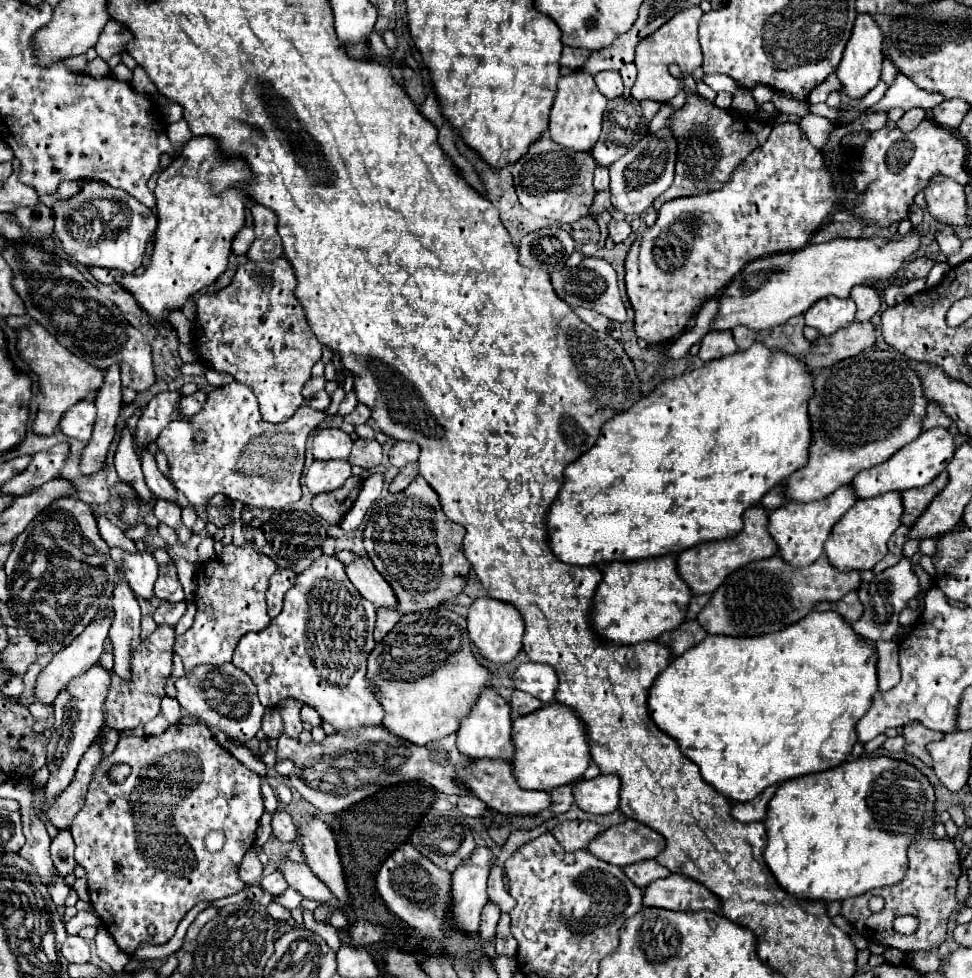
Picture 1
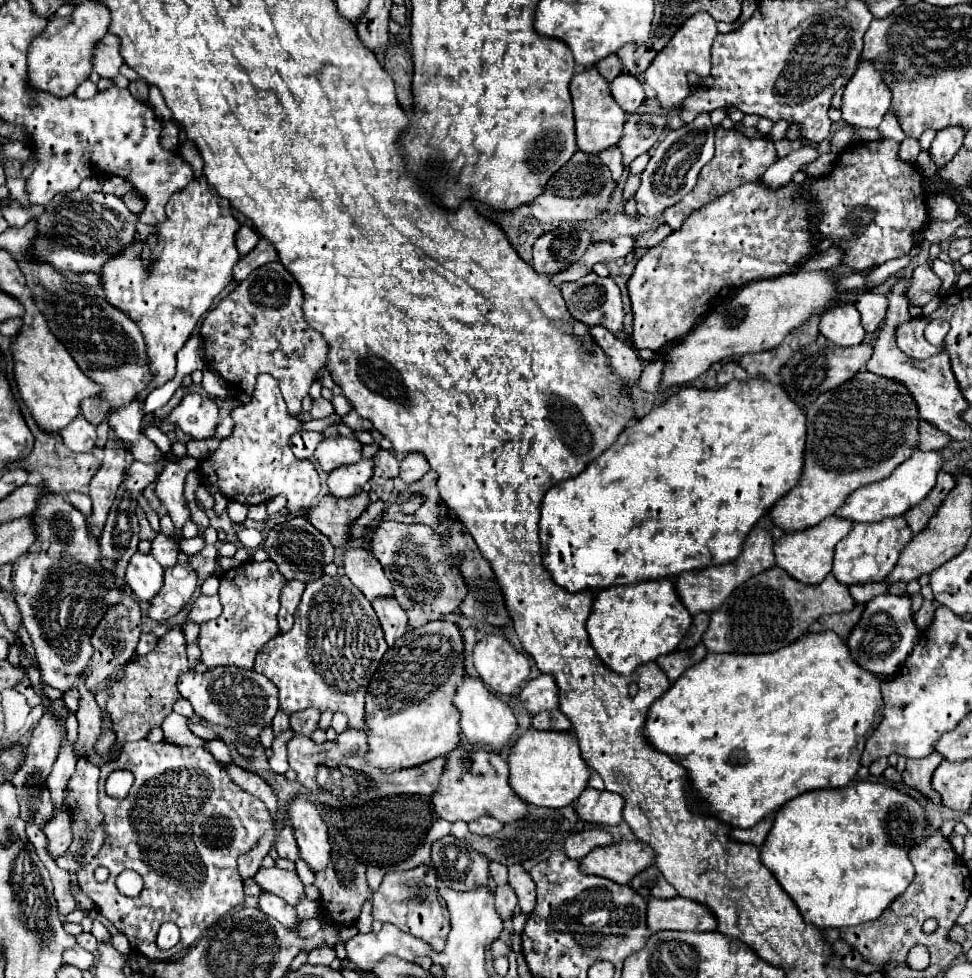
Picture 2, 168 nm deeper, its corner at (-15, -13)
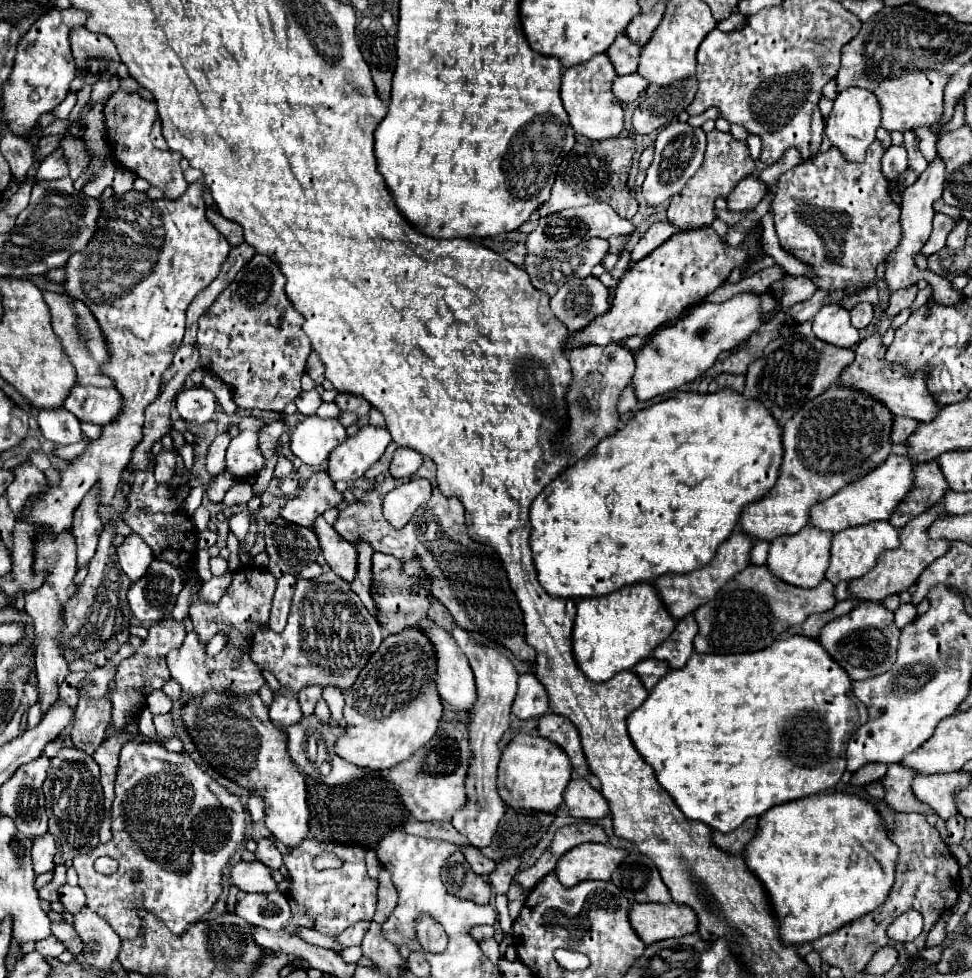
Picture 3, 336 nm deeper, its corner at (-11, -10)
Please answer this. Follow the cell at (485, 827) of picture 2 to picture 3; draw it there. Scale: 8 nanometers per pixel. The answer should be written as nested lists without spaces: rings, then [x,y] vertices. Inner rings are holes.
[[[459,625],[451,629],[457,645],[467,655],[469,665],[475,673],[475,687],[477,687],[477,699],[471,705],[471,711],[467,711],[467,731],[469,731],[469,743],[471,743],[471,761],[467,769],[467,803],[463,809],[459,809],[451,825],[469,839],[469,843],[477,849],[483,849],[491,845],[493,835],[497,833],[499,821],[505,815],[505,805],[499,799],[497,791],[497,763],[499,763],[499,739],[509,729],[509,715],[511,715],[511,703],[515,699],[517,691],[517,671],[513,663],[501,655],[499,651],[491,647],[483,647],[475,643],[467,631],[463,631]]]

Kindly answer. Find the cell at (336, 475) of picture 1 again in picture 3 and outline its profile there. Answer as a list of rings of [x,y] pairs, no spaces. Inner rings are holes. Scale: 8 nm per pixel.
[[[365,425],[347,437],[329,455],[329,475],[333,481],[355,481],[383,455],[391,435],[385,427]]]

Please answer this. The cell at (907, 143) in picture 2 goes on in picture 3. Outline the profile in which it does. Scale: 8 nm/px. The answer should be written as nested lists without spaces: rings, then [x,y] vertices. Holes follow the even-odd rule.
[[[891,145],[883,155],[883,175],[891,181],[897,181],[897,177],[907,169],[907,151],[905,147]]]

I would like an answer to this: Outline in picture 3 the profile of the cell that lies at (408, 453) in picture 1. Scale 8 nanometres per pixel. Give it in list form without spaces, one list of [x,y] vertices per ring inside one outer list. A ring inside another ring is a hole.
[[[399,447],[389,465],[389,473],[393,477],[407,477],[407,475],[413,475],[421,463],[423,463],[421,453],[417,453],[415,449],[409,449],[409,447]]]

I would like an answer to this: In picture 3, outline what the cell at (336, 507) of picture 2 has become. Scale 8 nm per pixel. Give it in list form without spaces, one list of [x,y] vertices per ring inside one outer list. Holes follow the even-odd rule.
[[[317,471],[307,479],[301,491],[283,505],[279,515],[289,523],[311,527],[315,515],[321,515],[329,507],[337,507],[341,501],[343,495],[333,487],[329,473]]]

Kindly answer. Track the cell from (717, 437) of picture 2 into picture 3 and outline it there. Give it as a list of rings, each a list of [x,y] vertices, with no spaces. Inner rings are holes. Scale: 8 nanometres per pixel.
[[[717,391],[717,393],[677,393],[671,399],[659,401],[643,411],[637,411],[623,429],[615,431],[607,439],[603,439],[595,449],[589,451],[583,459],[571,463],[571,467],[565,467],[565,471],[559,473],[557,479],[553,479],[531,503],[529,509],[529,521],[531,521],[531,551],[533,561],[537,567],[539,583],[553,595],[561,599],[585,599],[585,597],[601,597],[609,595],[625,585],[635,583],[647,583],[657,579],[665,573],[689,573],[703,565],[707,565],[715,557],[715,547],[731,535],[733,527],[739,521],[739,515],[747,503],[763,499],[767,491],[775,485],[775,479],[779,475],[779,467],[783,461],[783,445],[781,445],[781,429],[777,427],[775,419],[765,407],[759,407],[755,399],[747,399],[743,395],[731,395],[729,391]]]

